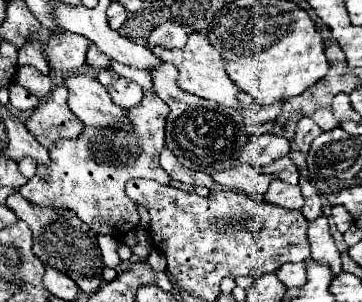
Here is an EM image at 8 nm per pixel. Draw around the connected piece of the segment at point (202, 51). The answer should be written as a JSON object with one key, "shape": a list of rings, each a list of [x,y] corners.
{"shape":[[[205,32],[193,33],[188,41],[187,45],[183,49],[171,49],[171,51],[165,51],[165,49],[153,49],[153,53],[165,61],[165,63],[173,63],[177,69],[179,69],[179,79],[177,79],[177,85],[183,89],[183,91],[189,91],[197,97],[203,97],[203,99],[209,99],[209,101],[215,101],[219,105],[225,105],[225,107],[233,107],[233,109],[239,109],[239,89],[237,85],[229,79],[227,71],[225,71],[225,61],[221,57],[221,53],[209,43],[207,34]]]}

